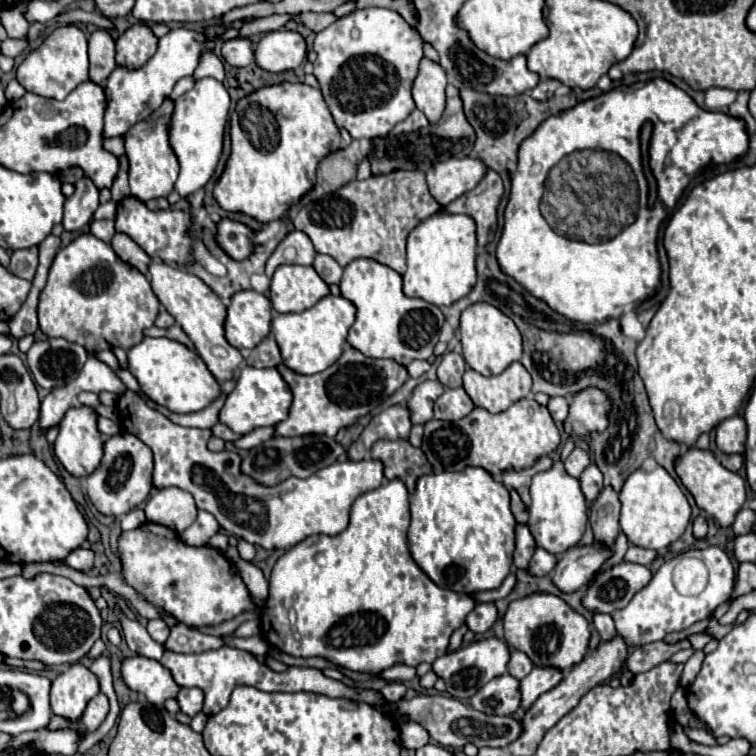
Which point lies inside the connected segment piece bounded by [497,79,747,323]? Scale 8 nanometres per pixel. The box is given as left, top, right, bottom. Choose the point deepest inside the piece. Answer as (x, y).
(589, 283)

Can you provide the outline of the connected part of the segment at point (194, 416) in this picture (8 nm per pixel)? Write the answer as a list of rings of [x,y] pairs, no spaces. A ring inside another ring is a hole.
[[[222,392],[219,399],[215,399],[211,405],[203,407],[201,411],[195,411],[195,413],[187,413],[187,415],[177,415],[177,413],[170,412],[167,408],[157,404],[151,399],[145,399],[147,405],[151,408],[158,410],[163,415],[167,415],[173,423],[179,423],[179,425],[185,425],[185,427],[197,427],[197,429],[211,429],[219,419],[217,419],[217,413],[221,409],[221,403],[225,403],[227,396]]]

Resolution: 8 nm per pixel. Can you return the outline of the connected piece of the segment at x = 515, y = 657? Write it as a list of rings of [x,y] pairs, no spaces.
[[[511,651],[511,661],[509,661],[509,673],[517,679],[523,679],[531,673],[535,665],[531,663],[531,659],[527,659],[527,655],[523,655],[521,651]]]

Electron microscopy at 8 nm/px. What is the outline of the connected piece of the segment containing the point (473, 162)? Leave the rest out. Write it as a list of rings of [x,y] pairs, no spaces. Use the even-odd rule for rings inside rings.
[[[471,157],[441,161],[427,171],[429,193],[445,207],[459,195],[471,191],[481,181],[485,171],[487,167],[479,159]]]

